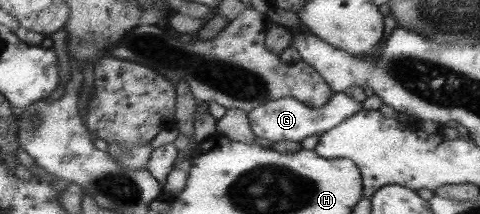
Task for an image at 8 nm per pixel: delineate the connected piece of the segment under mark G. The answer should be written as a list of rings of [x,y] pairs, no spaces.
[[[333,91],[326,104],[320,107],[308,106],[296,98],[283,97],[279,100],[268,102],[249,113],[249,120],[257,137],[262,137],[270,142],[297,141],[305,137],[318,135],[335,128],[347,117],[354,115],[361,108],[361,103],[354,98],[347,97],[344,92]]]

